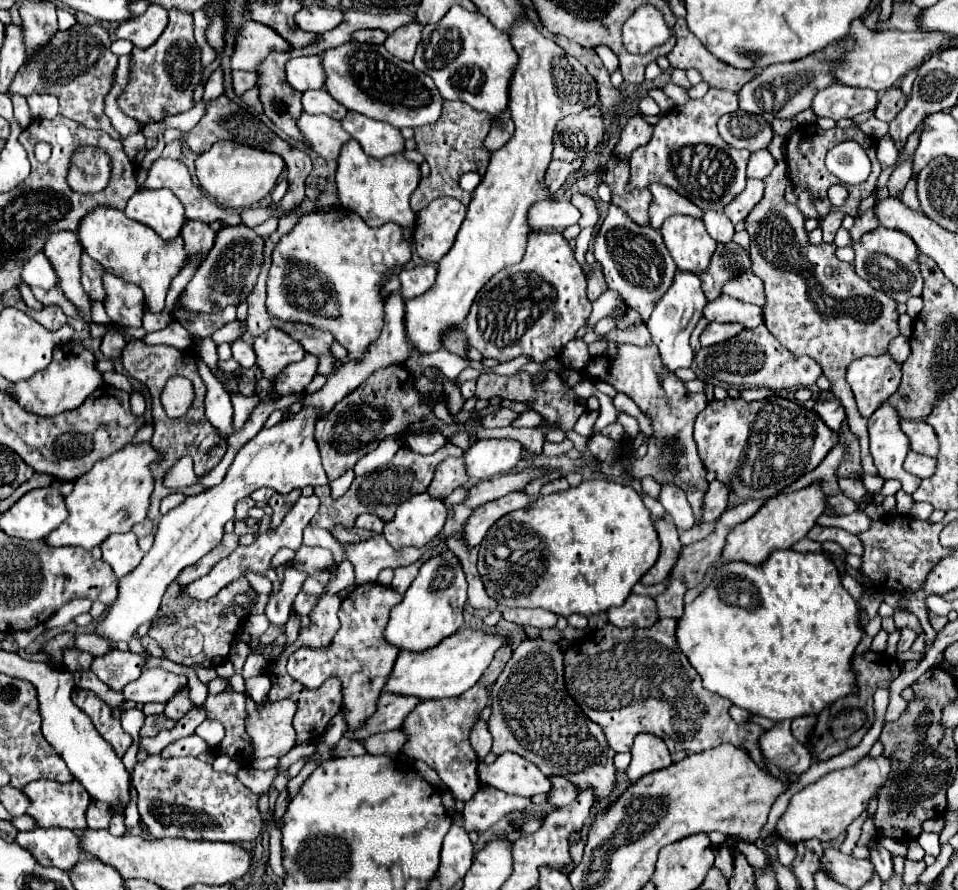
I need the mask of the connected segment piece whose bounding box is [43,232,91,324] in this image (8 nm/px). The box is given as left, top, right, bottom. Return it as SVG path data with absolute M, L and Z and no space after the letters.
M55 232L47 238L45 244L45 256L55 268L59 276L59 284L63 294L79 308L83 314L83 320L91 324L91 312L89 312L89 296L81 288L81 274L79 274L79 258L81 258L81 242L77 240L75 232Z

